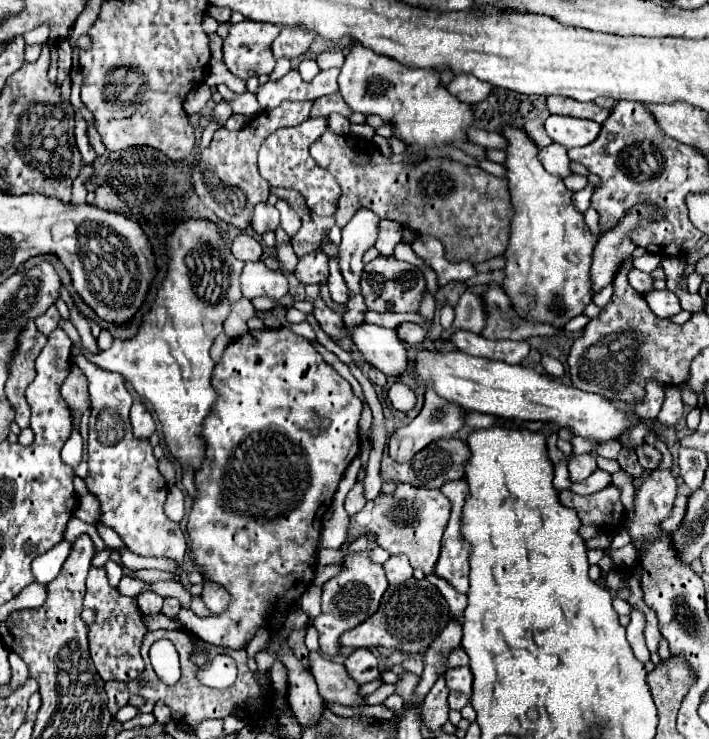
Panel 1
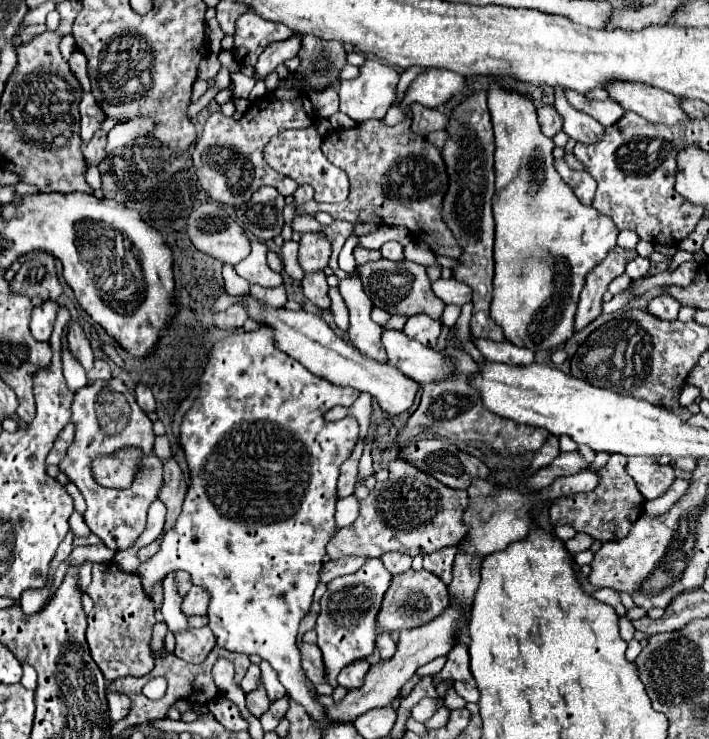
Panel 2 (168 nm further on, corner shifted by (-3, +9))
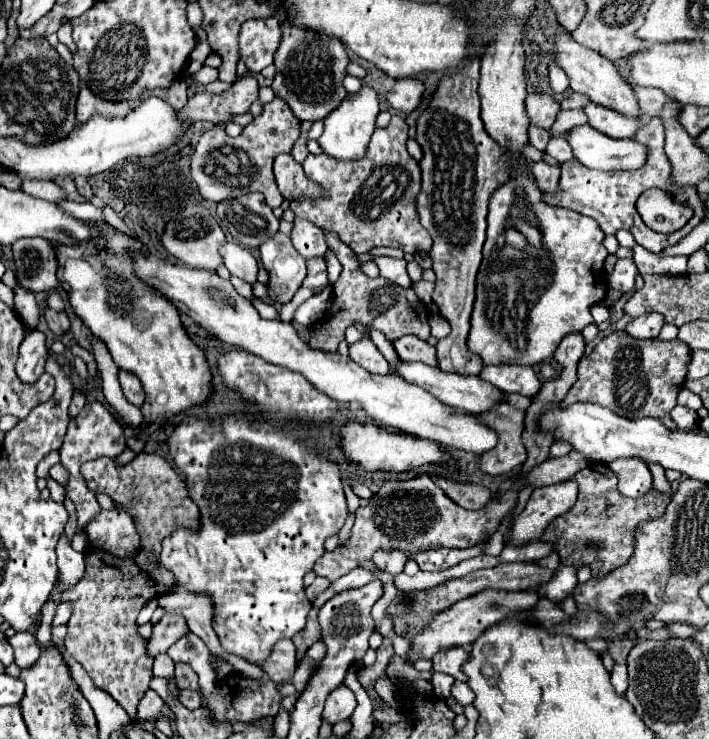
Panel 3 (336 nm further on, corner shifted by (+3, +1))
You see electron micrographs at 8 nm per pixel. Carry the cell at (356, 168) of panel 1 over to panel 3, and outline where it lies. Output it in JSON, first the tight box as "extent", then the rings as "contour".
{"extent":[291,115,431,253],"contour":[[[393,115],[391,123],[385,129],[381,127],[375,129],[365,157],[357,161],[337,161],[333,157],[327,157],[325,153],[309,155],[303,161],[303,169],[313,181],[327,187],[327,197],[317,201],[307,201],[307,199],[295,201],[291,203],[291,211],[299,219],[307,219],[321,229],[331,229],[339,233],[341,241],[347,243],[355,253],[367,253],[371,247],[379,245],[399,247],[405,253],[431,251],[431,237],[425,231],[425,227],[419,223],[419,213],[417,213],[417,195],[421,191],[421,167],[407,153],[405,145],[407,145],[407,123],[401,115]]]}

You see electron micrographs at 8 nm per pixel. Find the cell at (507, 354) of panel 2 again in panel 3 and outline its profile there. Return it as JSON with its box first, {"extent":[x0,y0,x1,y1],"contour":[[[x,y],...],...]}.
{"extent":[479,363,541,397],"contour":[[[509,363],[485,365],[479,377],[489,381],[501,391],[521,393],[527,397],[533,397],[541,389],[541,381],[537,379],[533,367],[527,365],[509,365]]]}

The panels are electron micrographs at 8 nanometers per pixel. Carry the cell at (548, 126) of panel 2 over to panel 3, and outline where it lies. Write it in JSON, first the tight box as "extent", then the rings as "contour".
{"extent":[527,93,559,129],"contour":[[[531,93],[527,97],[527,115],[531,125],[541,127],[541,129],[551,129],[557,113],[559,113],[559,101],[551,95],[543,95],[543,93]]]}

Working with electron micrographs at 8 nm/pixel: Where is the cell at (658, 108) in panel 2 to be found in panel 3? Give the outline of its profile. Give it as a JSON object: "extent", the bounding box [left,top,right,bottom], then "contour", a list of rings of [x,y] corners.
{"extent":[555,33,645,119],"contour":[[[563,33],[555,39],[555,53],[557,53],[557,63],[559,67],[567,73],[569,77],[569,87],[577,93],[587,95],[593,103],[609,107],[617,113],[623,113],[627,117],[635,117],[635,119],[645,119],[643,111],[639,109],[637,103],[637,95],[633,91],[633,87],[629,87],[629,83],[619,75],[619,71],[615,69],[615,65],[605,59],[603,55],[597,55],[597,51],[591,51],[587,47],[581,47],[579,43],[573,41],[571,35]]]}

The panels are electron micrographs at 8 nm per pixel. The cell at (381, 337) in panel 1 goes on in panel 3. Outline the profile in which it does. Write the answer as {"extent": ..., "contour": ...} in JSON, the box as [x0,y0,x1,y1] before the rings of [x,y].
{"extent":[395,361,503,413],"contour":[[[399,361],[395,365],[395,373],[399,377],[403,377],[407,383],[413,383],[413,385],[419,385],[423,387],[425,391],[429,391],[431,395],[435,395],[441,403],[449,405],[449,407],[457,407],[457,409],[463,409],[467,413],[483,413],[487,409],[491,409],[497,401],[503,401],[501,397],[501,391],[495,389],[491,383],[485,383],[481,377],[477,375],[461,375],[461,373],[449,373],[449,371],[443,371],[439,367],[431,367],[431,365],[425,365],[425,363],[415,363],[415,361]]]}

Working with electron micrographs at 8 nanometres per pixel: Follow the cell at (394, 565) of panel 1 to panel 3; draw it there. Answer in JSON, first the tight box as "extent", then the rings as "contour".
{"extent":[371,551,407,575],"contour":[[[377,551],[377,555],[373,555],[371,559],[375,563],[377,569],[385,571],[385,573],[391,573],[391,575],[397,575],[403,571],[405,563],[407,563],[407,557],[401,555],[399,551]]]}

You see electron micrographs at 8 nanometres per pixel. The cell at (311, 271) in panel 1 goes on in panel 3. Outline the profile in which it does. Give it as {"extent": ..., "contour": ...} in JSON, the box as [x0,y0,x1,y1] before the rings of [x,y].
{"extent":[291,219,327,261],"contour":[[[295,219],[293,231],[291,231],[291,241],[293,241],[293,247],[307,261],[325,257],[325,253],[327,253],[327,243],[325,243],[323,231],[305,219]]]}

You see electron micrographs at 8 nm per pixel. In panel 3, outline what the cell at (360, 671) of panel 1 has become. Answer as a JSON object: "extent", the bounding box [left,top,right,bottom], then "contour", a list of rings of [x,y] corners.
{"extent":[323,685,357,723],"contour":[[[343,685],[343,687],[337,687],[327,703],[325,703],[325,711],[323,711],[323,719],[331,721],[331,723],[337,723],[337,721],[345,721],[351,717],[353,709],[357,707],[357,699],[353,695],[353,691]]]}

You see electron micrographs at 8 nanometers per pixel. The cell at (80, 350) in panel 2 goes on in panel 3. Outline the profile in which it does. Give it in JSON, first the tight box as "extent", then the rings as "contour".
{"extent":[45,309,69,335],"contour":[[[45,309],[45,319],[51,331],[55,331],[55,335],[65,335],[69,333],[69,317],[65,313],[55,313],[53,309]]]}

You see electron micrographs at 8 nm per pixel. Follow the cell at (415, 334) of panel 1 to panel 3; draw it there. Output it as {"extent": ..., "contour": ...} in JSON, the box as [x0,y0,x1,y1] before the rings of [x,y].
{"extent":[395,335,437,365],"contour":[[[405,335],[401,339],[397,339],[395,351],[399,355],[399,359],[405,361],[423,361],[429,365],[437,365],[437,357],[435,357],[435,347],[429,345],[425,339],[417,337],[417,335]]]}

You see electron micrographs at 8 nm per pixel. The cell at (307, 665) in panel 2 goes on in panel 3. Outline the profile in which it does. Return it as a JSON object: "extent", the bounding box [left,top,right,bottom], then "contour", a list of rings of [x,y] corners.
{"extent":[263,639,297,683],"contour":[[[281,639],[281,643],[273,647],[273,655],[269,657],[269,663],[265,663],[263,671],[277,683],[291,683],[295,669],[297,669],[297,649],[291,639]]]}

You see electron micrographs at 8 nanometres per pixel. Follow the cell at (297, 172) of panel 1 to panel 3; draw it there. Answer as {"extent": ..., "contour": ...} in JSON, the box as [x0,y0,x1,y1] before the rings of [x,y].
{"extent":[273,153,325,201],"contour":[[[279,153],[275,157],[273,173],[277,179],[279,191],[287,201],[299,201],[303,197],[313,201],[325,195],[325,189],[305,175],[301,163],[297,163],[291,153]]]}

